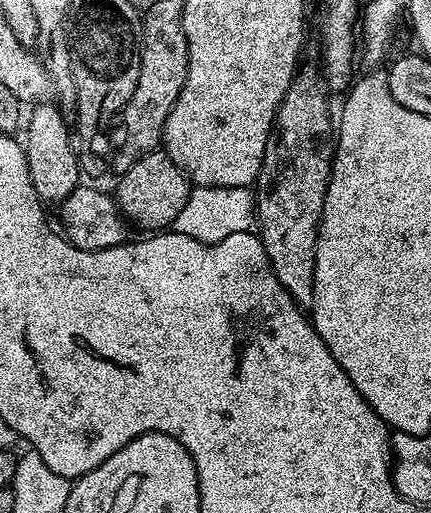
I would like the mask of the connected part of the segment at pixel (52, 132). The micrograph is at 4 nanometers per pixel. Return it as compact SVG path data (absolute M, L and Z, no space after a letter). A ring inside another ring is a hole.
M38 103L33 106L30 118L25 118L26 137L24 148L28 159L28 171L32 175L32 187L36 187L36 195L43 203L61 203L80 183L78 168L78 150L72 129L66 126L63 110L57 104Z

